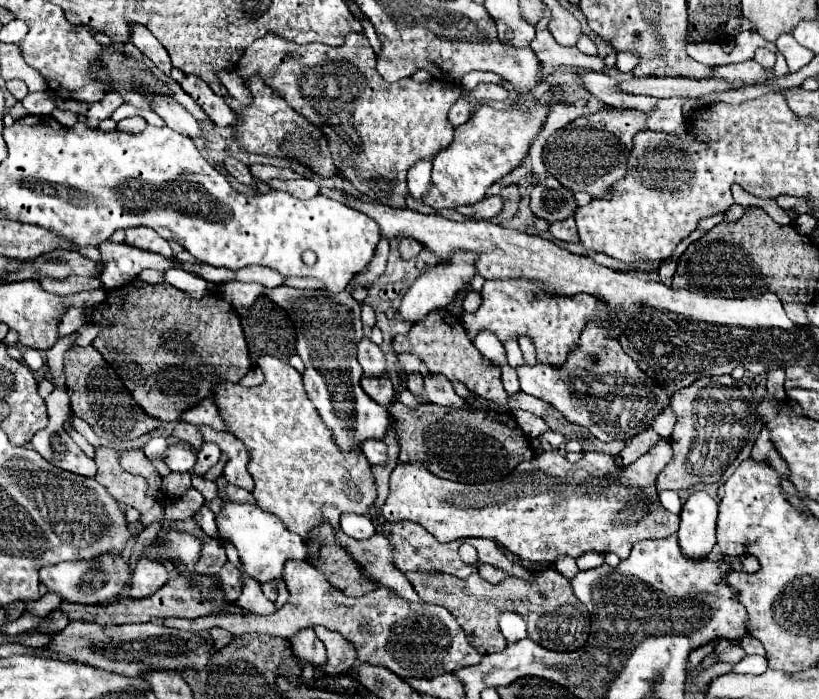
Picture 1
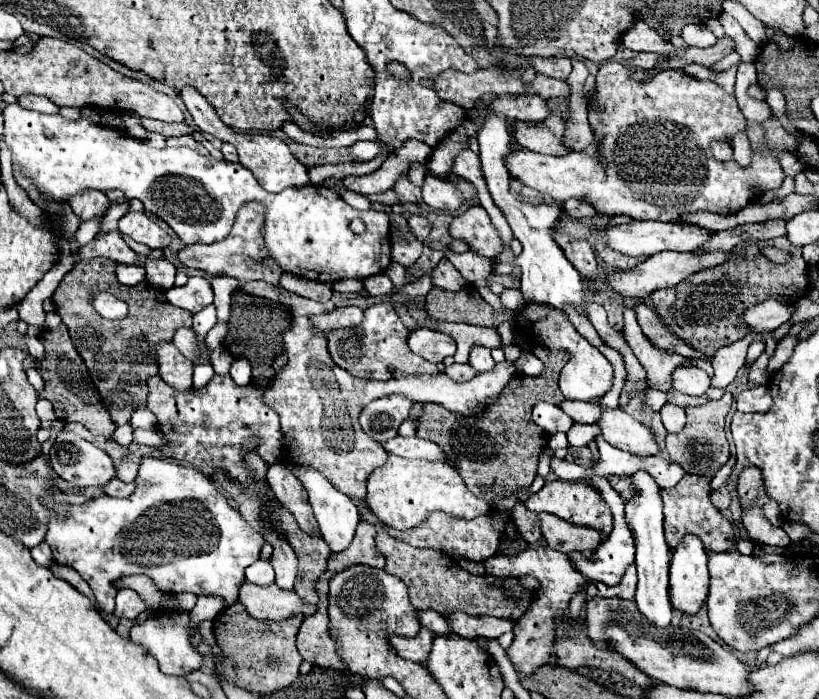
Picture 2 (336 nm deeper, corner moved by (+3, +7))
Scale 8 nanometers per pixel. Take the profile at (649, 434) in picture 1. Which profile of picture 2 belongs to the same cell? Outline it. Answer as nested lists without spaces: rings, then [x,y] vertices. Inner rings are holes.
[[[556,480],[556,482],[546,482],[544,488],[530,496],[526,500],[526,508],[540,514],[540,512],[548,512],[548,514],[556,514],[558,518],[564,518],[570,524],[576,526],[586,526],[586,528],[594,528],[602,534],[610,534],[612,532],[612,514],[608,504],[602,500],[600,492],[592,486],[580,484],[580,482],[564,482],[564,480]]]

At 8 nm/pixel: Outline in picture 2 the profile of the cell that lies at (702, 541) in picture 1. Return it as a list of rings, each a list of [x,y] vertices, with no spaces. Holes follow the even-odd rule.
[[[694,536],[682,538],[670,562],[670,602],[682,614],[696,614],[708,596],[708,556]]]

